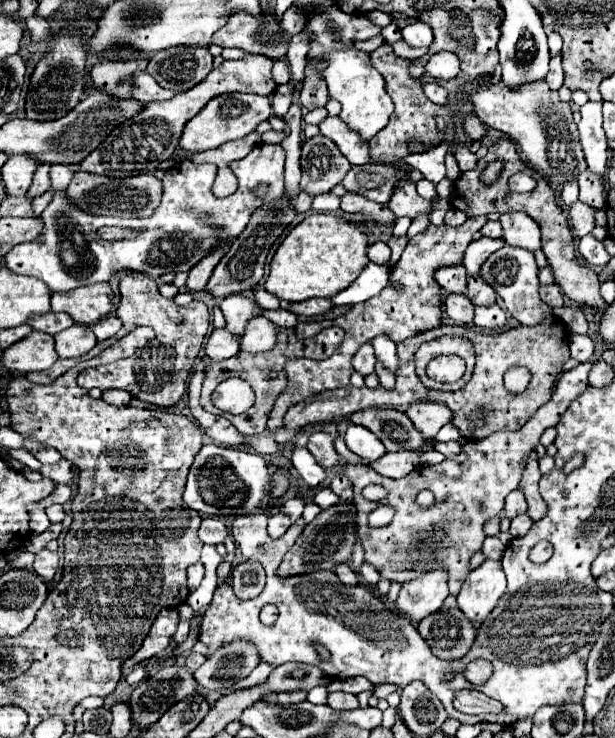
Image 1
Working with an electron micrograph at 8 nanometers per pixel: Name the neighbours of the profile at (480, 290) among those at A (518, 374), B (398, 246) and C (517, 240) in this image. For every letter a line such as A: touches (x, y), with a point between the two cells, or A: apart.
A: apart
B: apart
C: apart

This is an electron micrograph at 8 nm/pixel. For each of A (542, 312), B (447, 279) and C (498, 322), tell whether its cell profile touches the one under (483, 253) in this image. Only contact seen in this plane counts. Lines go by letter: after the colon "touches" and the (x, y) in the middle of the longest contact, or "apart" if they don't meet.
A: touches (489, 256)
B: touches (465, 268)
C: apart

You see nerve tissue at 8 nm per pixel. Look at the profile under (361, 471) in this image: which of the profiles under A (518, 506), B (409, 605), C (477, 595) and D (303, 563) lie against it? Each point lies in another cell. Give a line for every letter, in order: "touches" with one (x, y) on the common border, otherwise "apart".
A: touches (505, 499)
B: touches (446, 574)
C: touches (463, 582)
D: touches (356, 508)

